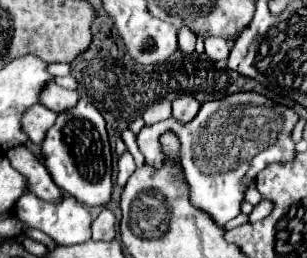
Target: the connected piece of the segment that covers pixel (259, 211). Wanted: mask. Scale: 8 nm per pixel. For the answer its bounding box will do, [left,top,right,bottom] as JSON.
[250,200,272,222]

